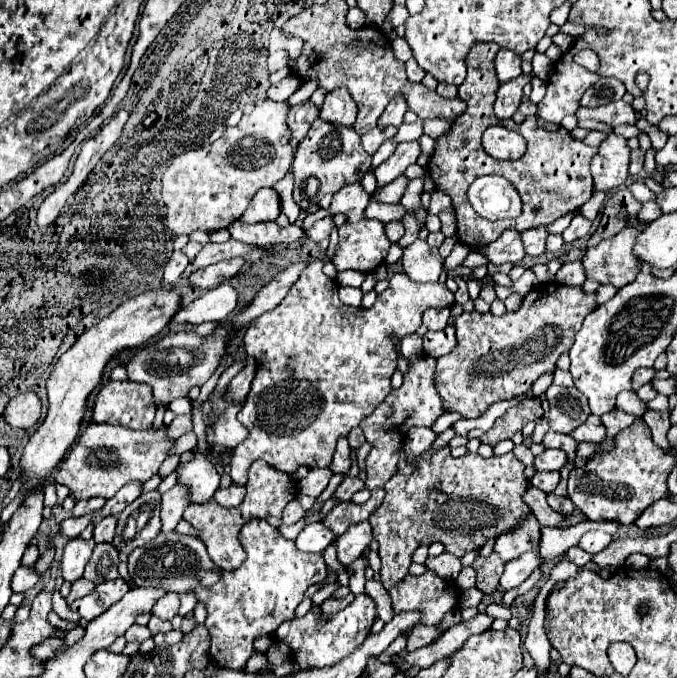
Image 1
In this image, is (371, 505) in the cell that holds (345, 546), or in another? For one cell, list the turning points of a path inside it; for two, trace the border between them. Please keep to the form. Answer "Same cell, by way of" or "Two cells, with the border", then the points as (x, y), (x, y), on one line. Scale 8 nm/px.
Two cells, with the border (337, 536), (343, 535), (352, 525), (361, 523), (362, 521), (369, 520)

